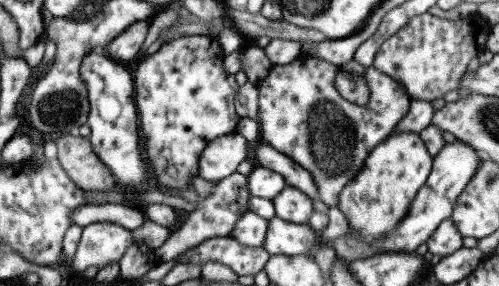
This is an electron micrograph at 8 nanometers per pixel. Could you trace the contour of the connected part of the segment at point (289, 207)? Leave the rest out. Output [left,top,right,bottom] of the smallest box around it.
[270,186,314,224]

